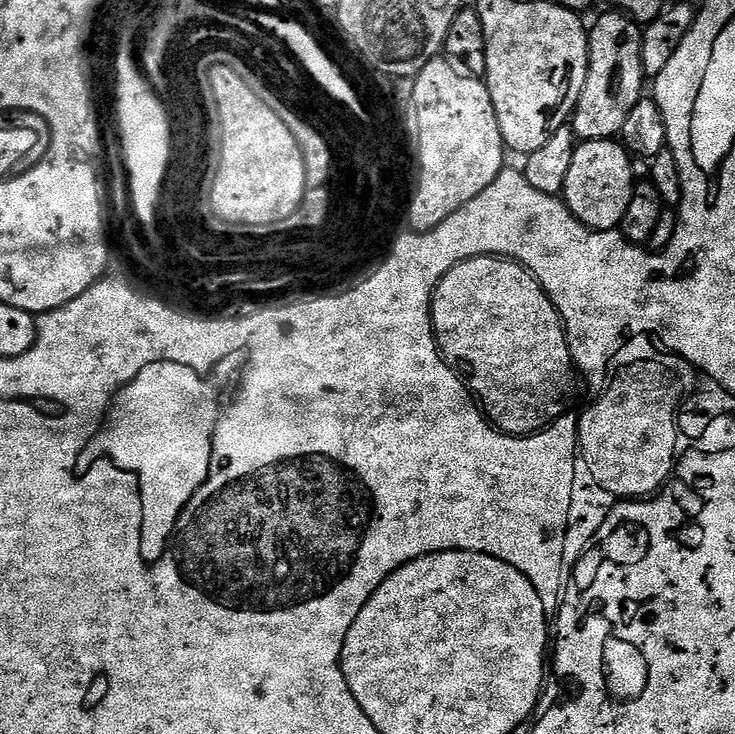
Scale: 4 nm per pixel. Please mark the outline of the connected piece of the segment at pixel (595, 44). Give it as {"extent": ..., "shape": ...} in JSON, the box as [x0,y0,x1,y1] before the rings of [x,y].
{"extent":[570,10,646,142],"shape":[[[608,10],[605,16],[600,16],[596,20],[596,25],[591,25],[588,33],[588,73],[586,74],[586,86],[582,86],[582,94],[578,98],[576,103],[576,111],[572,113],[572,119],[570,121],[570,127],[573,132],[576,133],[577,141],[583,142],[585,140],[610,140],[619,137],[622,130],[622,122],[626,122],[626,114],[630,114],[630,110],[634,110],[634,106],[642,98],[640,92],[644,88],[646,83],[646,77],[644,75],[644,67],[642,66],[642,28],[637,24],[631,16],[624,15],[619,10]]]}

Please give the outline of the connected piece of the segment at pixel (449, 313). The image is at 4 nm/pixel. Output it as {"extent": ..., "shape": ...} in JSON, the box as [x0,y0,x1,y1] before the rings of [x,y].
{"extent":[430,256,578,440],"shape":[[[475,256],[455,264],[432,291],[430,315],[441,358],[463,380],[484,419],[501,437],[518,440],[537,422],[551,424],[573,407],[578,369],[572,362],[560,312],[534,274],[515,260]]]}

